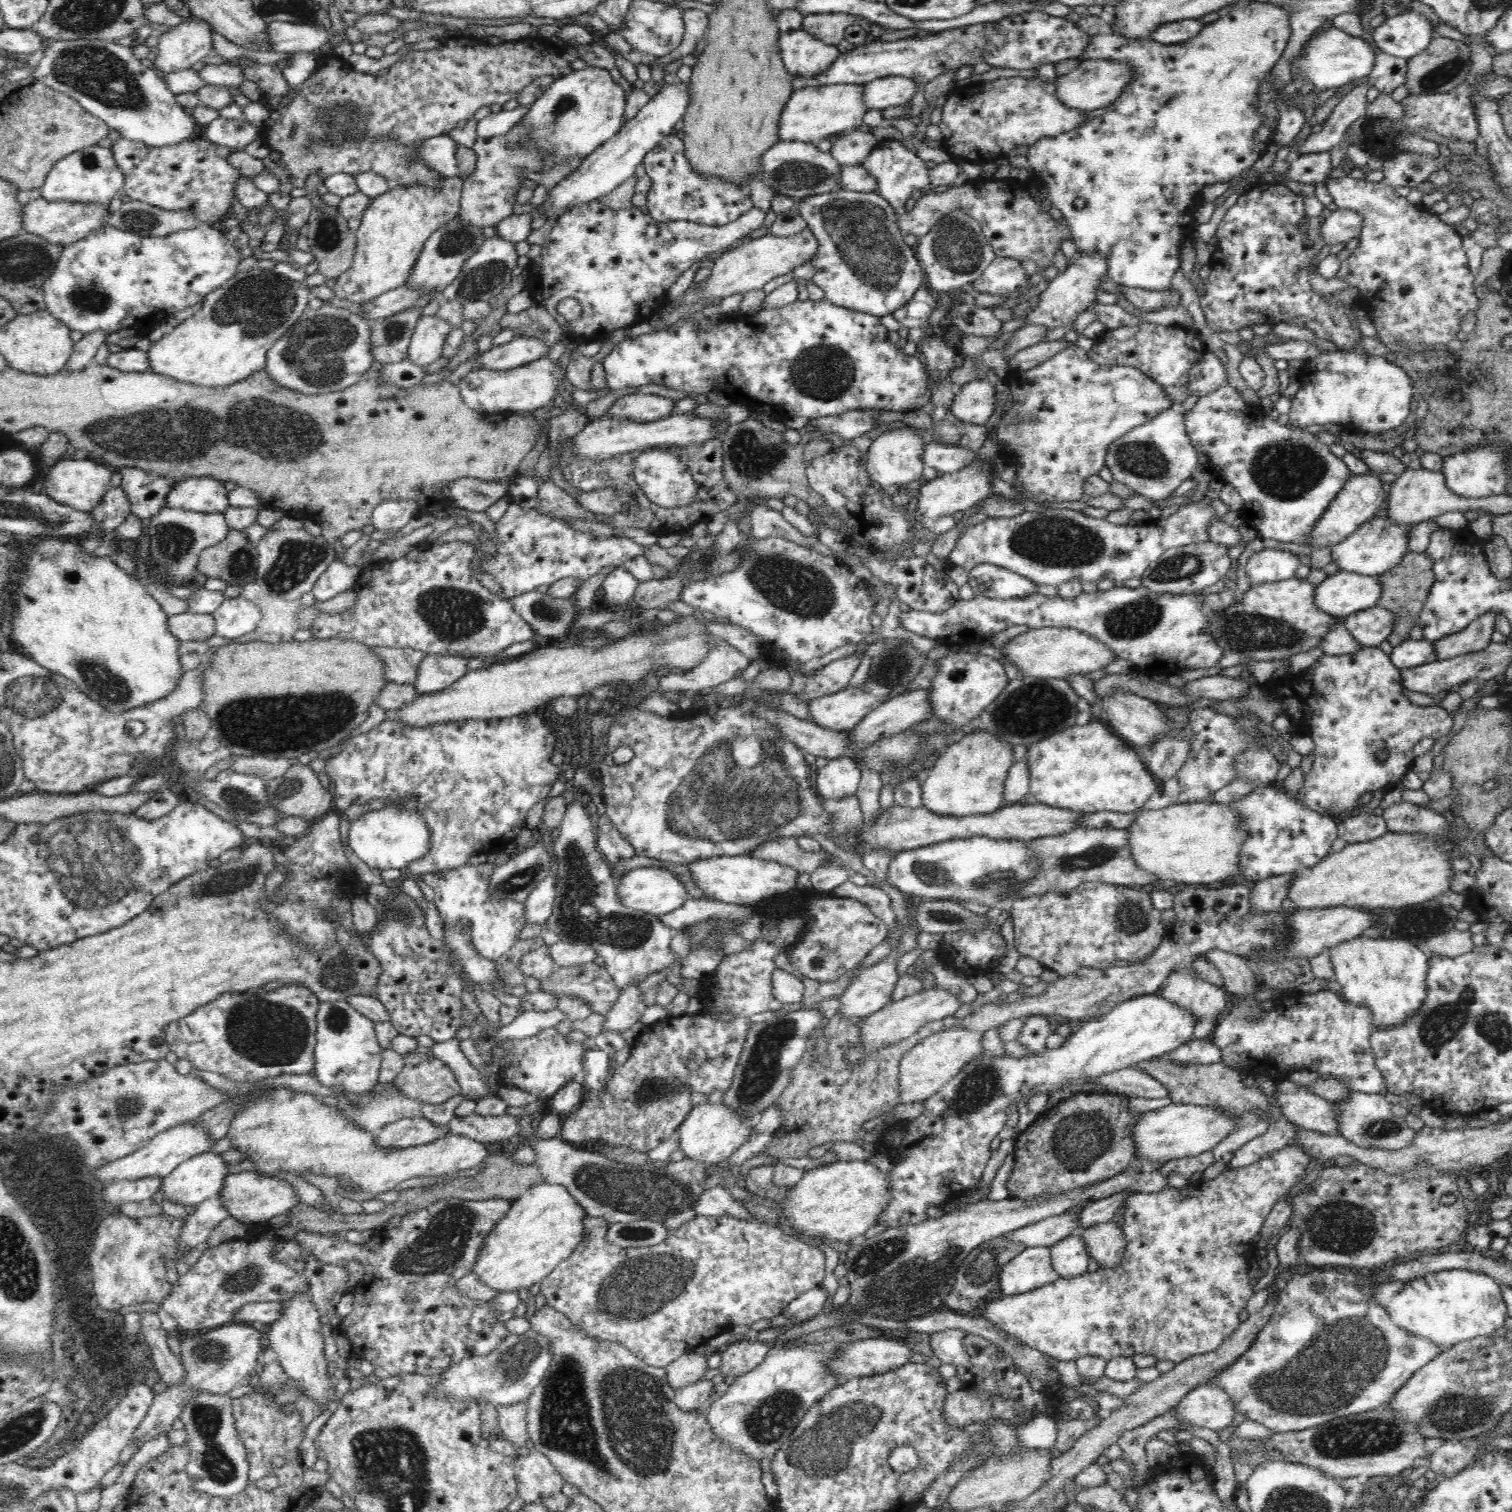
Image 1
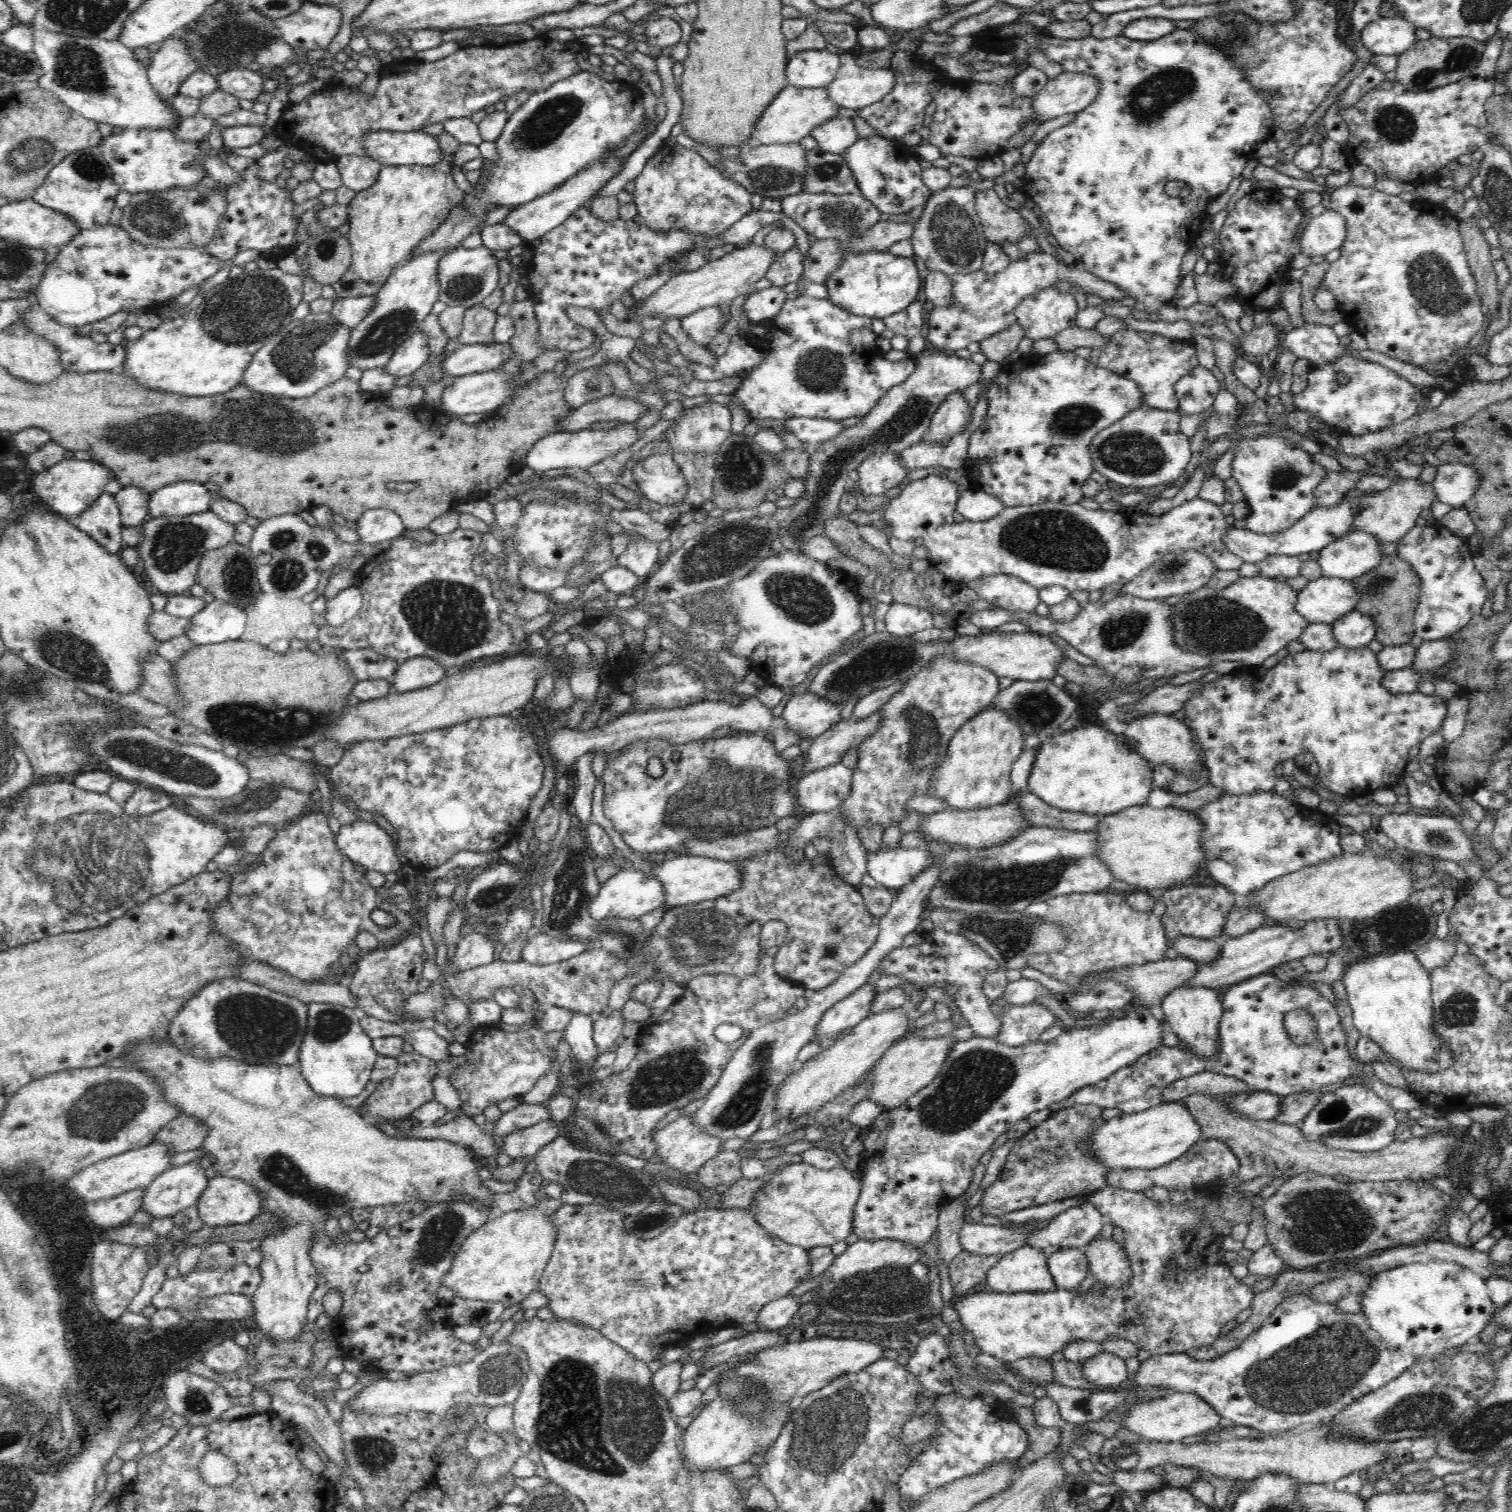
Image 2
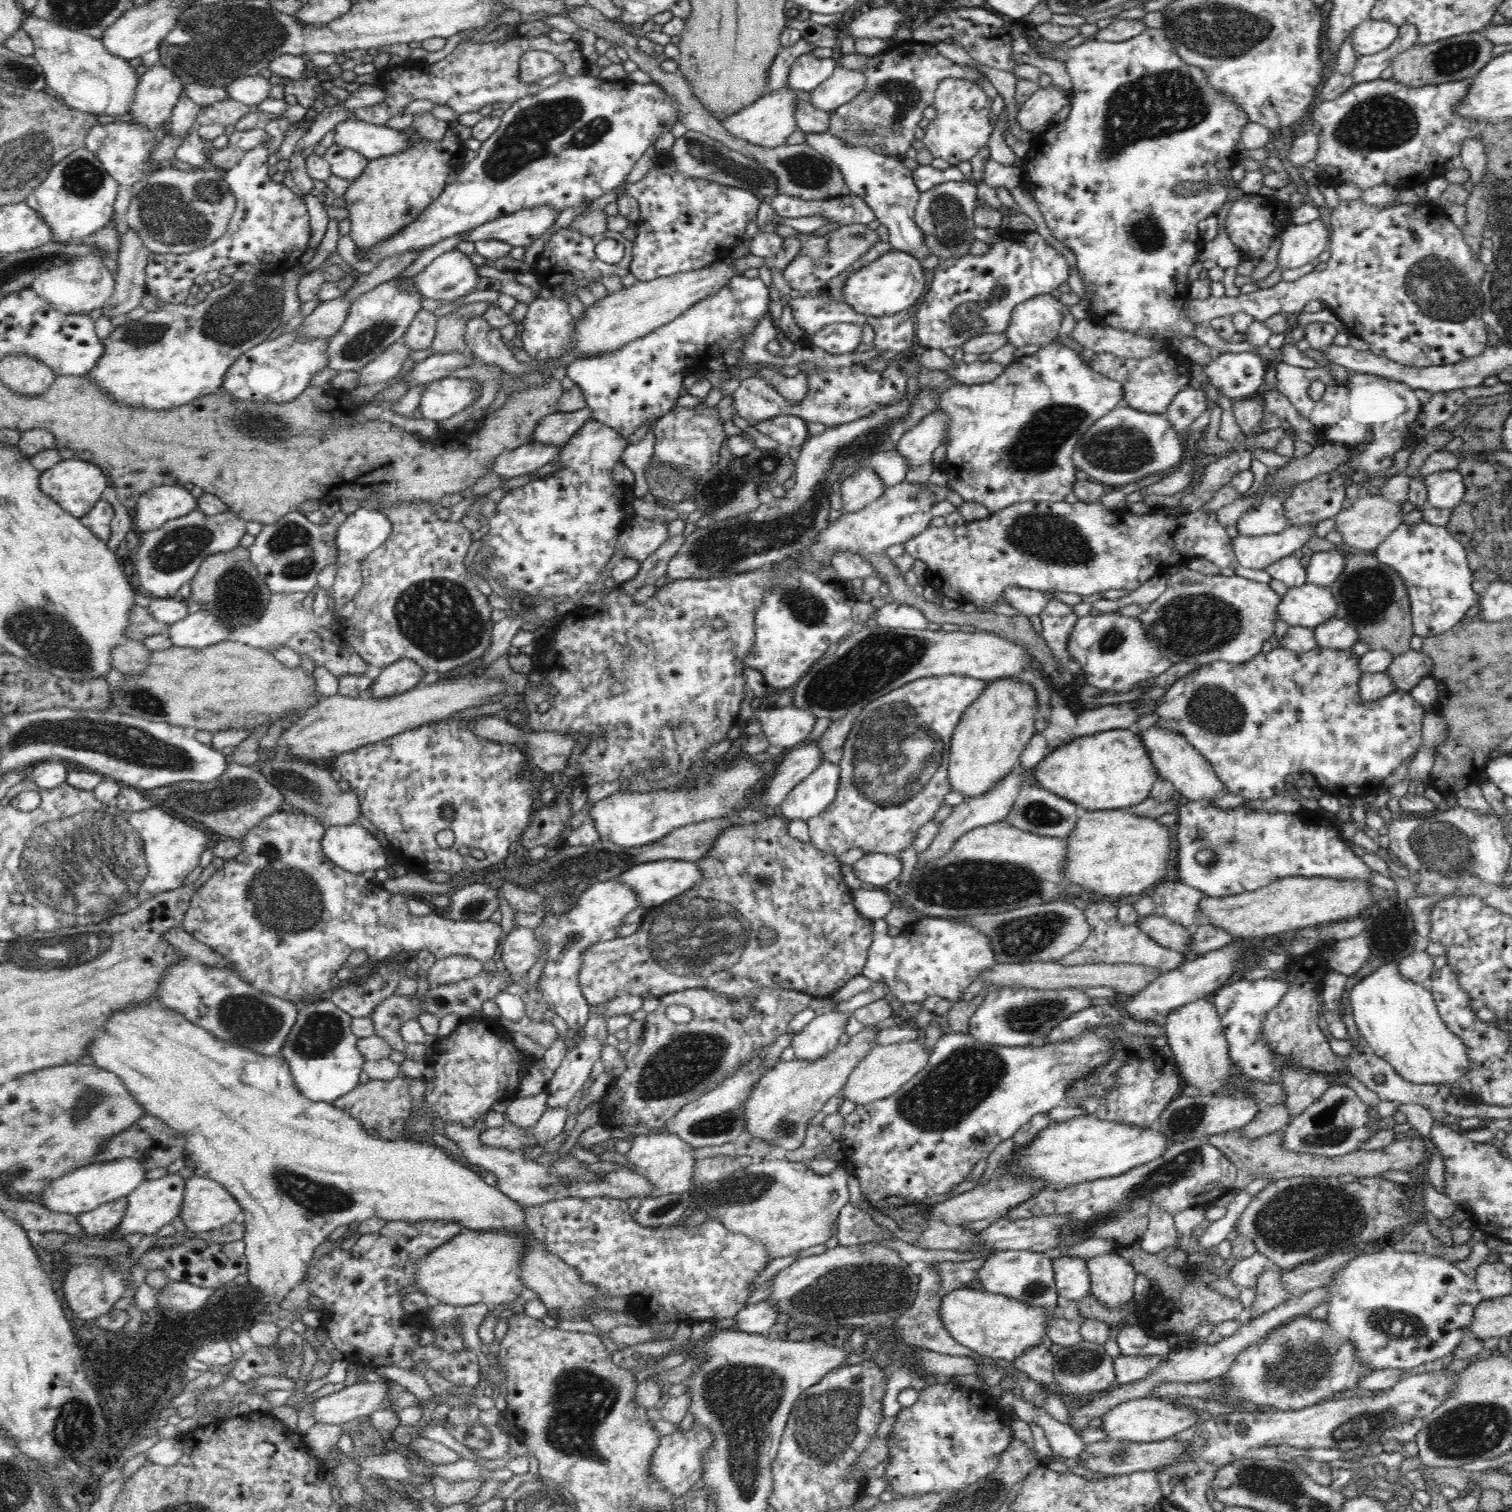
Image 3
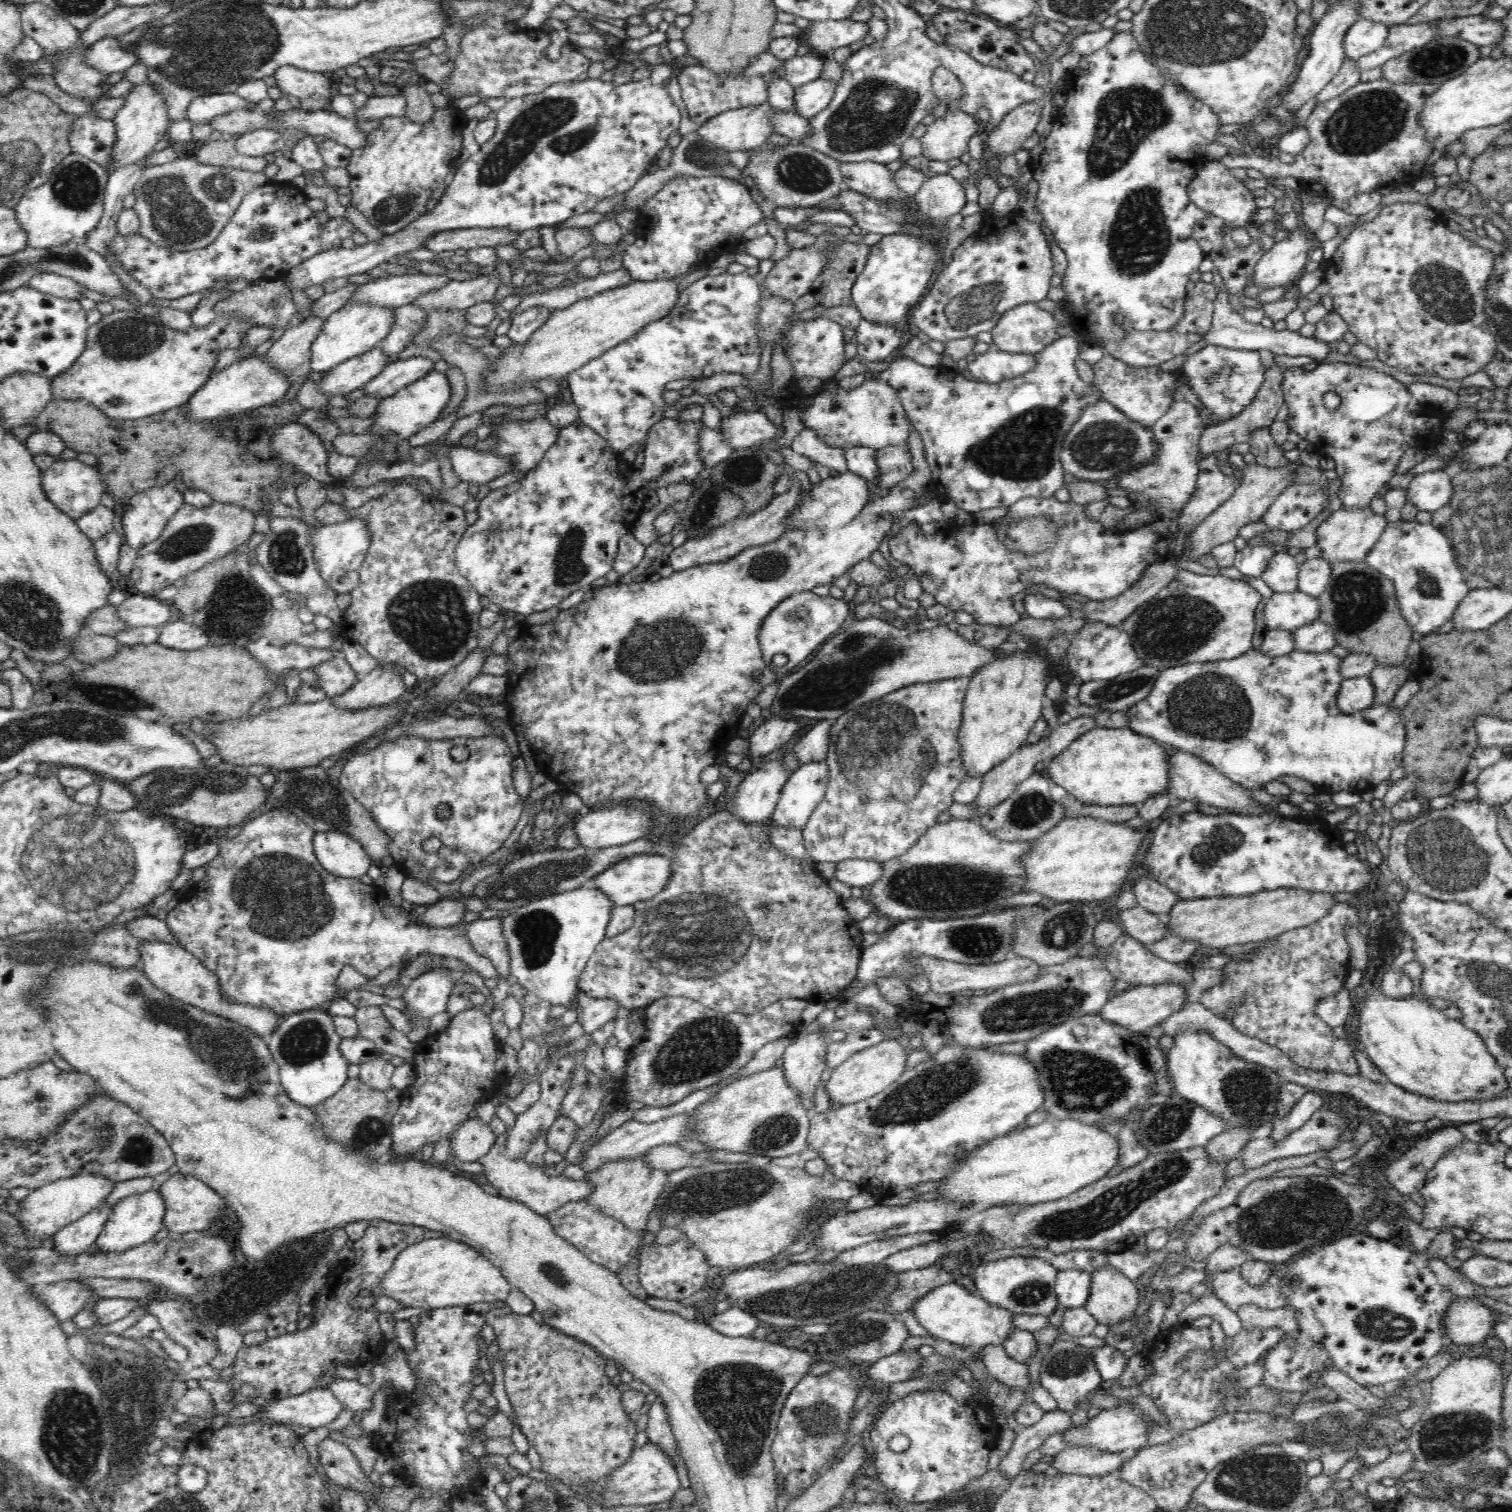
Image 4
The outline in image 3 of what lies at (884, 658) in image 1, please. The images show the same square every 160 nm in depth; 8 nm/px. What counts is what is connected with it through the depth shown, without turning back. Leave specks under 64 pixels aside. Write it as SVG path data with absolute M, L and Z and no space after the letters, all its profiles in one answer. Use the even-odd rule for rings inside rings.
M793 704L786 707L758 709L755 707L754 719L760 721L762 734L769 746L786 749L795 748L809 736L818 719L806 708L796 708Z

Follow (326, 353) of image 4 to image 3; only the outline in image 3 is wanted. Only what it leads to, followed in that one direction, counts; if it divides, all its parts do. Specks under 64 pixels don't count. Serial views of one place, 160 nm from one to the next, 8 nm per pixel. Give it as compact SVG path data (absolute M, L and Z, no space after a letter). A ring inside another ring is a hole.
M412 277L396 279L406 282L408 288L405 291L400 289L402 283L396 283L393 280L379 284L376 288L356 297L351 302L346 322L342 328L336 332L336 335L330 336L328 342L328 368L335 371L358 371L366 367L384 353L384 350L400 340L414 316L422 310L420 301L424 297L413 286ZM409 280L409 281L408 281Z

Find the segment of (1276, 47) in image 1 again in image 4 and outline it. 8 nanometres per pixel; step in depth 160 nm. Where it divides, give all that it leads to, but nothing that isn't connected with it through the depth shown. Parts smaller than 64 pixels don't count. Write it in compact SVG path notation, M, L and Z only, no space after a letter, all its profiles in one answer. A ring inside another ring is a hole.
M1124 31L1120 33L1116 33L1115 37L1108 42L1108 44L1102 48L1096 50L1096 52L1091 52L1086 54L1086 56L1082 56L1080 62L1077 67L1069 71L1067 78L1064 82L1064 93L1067 96L1065 106L1058 110L1058 114L1053 117L1053 126L1052 131L1045 139L1041 139L1040 142L1033 148L1030 149L1030 157L1031 161L1029 162L1032 172L1033 178L1037 180L1039 183L1039 191L1037 193L1037 197L1035 198L1035 204L1038 208L1038 212L1043 216L1044 222L1046 222L1047 226L1050 228L1051 233L1054 235L1054 240L1057 242L1057 245L1065 252L1067 256L1067 267L1064 276L1060 278L1060 280L1056 281L1061 285L1062 290L1065 292L1065 297L1062 300L1060 306L1063 308L1067 308L1070 311L1069 321L1070 326L1074 329L1074 332L1078 333L1081 337L1085 337L1085 343L1092 344L1094 346L1100 346L1100 344L1108 343L1109 341L1114 341L1116 343L1120 343L1127 338L1129 334L1126 330L1122 329L1121 326L1118 326L1114 322L1114 316L1116 314L1120 314L1120 316L1124 316L1125 323L1130 324L1132 326L1133 331L1137 331L1140 333L1146 333L1151 331L1168 331L1170 328L1174 328L1174 325L1178 324L1180 320L1182 320L1183 312L1185 307L1182 305L1187 298L1188 293L1186 292L1186 284L1190 282L1188 276L1192 274L1192 272L1198 271L1198 266L1200 266L1200 262L1205 258L1203 250L1201 246L1195 242L1192 238L1193 228L1195 227L1196 221L1198 219L1207 217L1211 214L1211 212L1206 212L1202 208L1198 208L1187 195L1187 186L1190 184L1190 181L1195 178L1197 172L1202 168L1202 165L1206 162L1206 158L1204 158L1199 153L1196 153L1196 149L1201 146L1206 146L1207 144L1212 144L1215 142L1216 137L1220 135L1219 127L1222 126L1222 123L1218 121L1218 117L1215 112L1212 112L1212 109L1204 104L1201 100L1196 100L1189 92L1185 91L1185 88L1181 86L1181 84L1177 84L1173 78L1171 78L1170 73L1166 70L1161 70L1158 68L1156 64L1152 64L1152 59L1147 58L1147 56L1140 50L1140 44L1136 42L1136 39L1132 36L1131 31Z

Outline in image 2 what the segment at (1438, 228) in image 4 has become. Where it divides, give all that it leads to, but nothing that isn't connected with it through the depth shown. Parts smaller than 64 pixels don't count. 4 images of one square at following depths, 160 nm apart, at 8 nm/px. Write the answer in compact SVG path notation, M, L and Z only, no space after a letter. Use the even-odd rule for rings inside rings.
M1351 182L1336 190L1330 190L1326 197L1326 204L1328 208L1337 212L1347 222L1347 229L1343 245L1340 247L1341 254L1337 260L1330 263L1330 268L1326 271L1320 285L1328 288L1334 294L1337 302L1336 309L1343 316L1343 321L1368 341L1368 349L1416 367L1432 368L1446 365L1445 359L1454 355L1456 350L1467 348L1472 338L1480 332L1485 316L1481 309L1482 301L1464 248L1464 239L1460 234L1460 220L1444 206L1436 205L1430 201L1415 199L1407 202L1400 199L1399 195L1384 194L1375 187L1360 187Z

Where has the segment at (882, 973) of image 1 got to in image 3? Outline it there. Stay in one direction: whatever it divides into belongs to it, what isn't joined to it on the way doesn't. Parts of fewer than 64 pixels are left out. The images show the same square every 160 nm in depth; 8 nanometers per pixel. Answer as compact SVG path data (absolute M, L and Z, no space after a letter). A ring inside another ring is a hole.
M832 1010L819 1012L791 1041L796 1060L820 1060L838 1045L840 1036L846 1033L849 1013Z

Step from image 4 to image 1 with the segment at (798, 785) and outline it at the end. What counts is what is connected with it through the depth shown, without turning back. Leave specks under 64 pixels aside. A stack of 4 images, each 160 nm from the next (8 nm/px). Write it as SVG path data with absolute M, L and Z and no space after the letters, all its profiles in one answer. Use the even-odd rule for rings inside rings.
M840 757L829 759L823 768L818 769L815 789L822 800L844 799L856 794L861 779L861 772L857 763L854 759Z

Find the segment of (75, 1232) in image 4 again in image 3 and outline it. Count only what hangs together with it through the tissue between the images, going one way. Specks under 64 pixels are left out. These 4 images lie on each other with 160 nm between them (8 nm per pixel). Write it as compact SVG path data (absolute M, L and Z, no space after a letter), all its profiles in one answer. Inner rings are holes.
M122 1197L98 1206L98 1208L90 1210L90 1212L79 1214L77 1221L86 1235L110 1235L126 1214L127 1206L127 1197Z

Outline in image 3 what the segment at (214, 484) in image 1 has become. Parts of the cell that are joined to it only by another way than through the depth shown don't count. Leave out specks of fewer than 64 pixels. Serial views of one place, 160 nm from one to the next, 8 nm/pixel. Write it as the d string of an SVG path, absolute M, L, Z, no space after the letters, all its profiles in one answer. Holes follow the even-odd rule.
M156 486L142 493L142 496L136 503L136 510L134 518L134 524L136 524L136 530L139 532L150 532L150 530L156 530L156 528L162 528L168 520L178 519L192 512L197 508L197 502L194 496L190 493L190 487L187 486Z

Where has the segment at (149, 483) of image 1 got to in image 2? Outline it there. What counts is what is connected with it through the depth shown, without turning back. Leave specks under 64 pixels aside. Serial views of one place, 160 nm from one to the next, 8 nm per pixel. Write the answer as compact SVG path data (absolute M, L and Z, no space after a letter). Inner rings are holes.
M126 486L122 487L115 494L121 514L121 525L124 528L128 528L128 526L140 526L140 524L150 518L147 507L150 493L144 492L142 488Z

